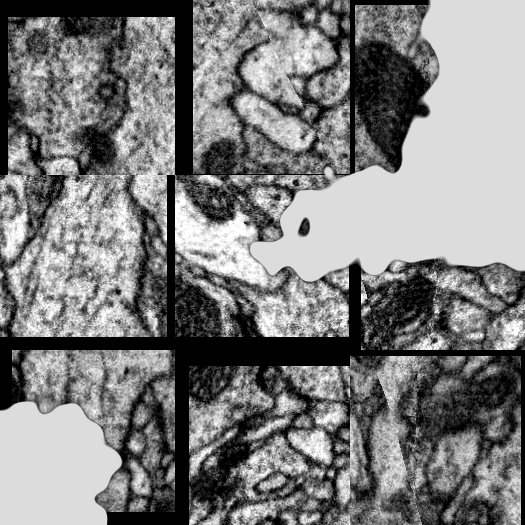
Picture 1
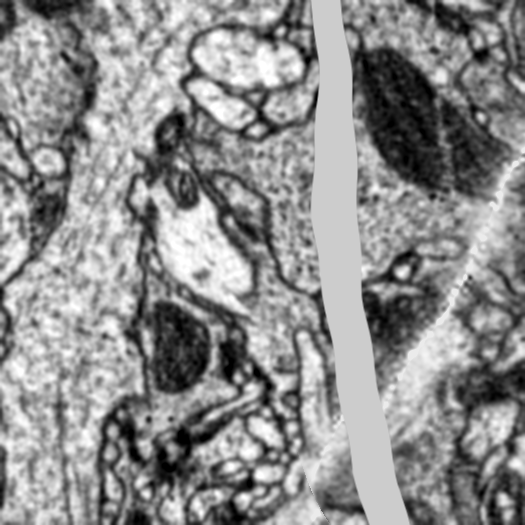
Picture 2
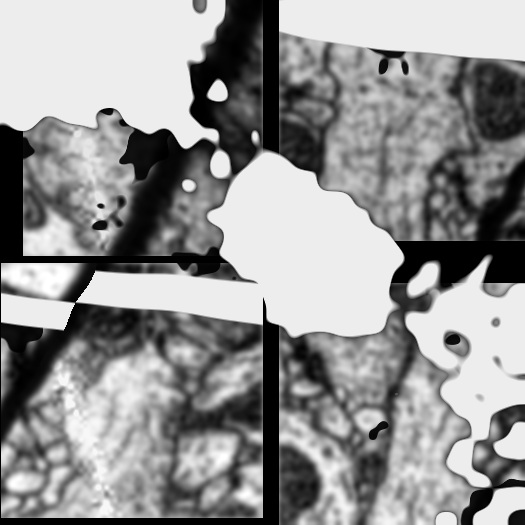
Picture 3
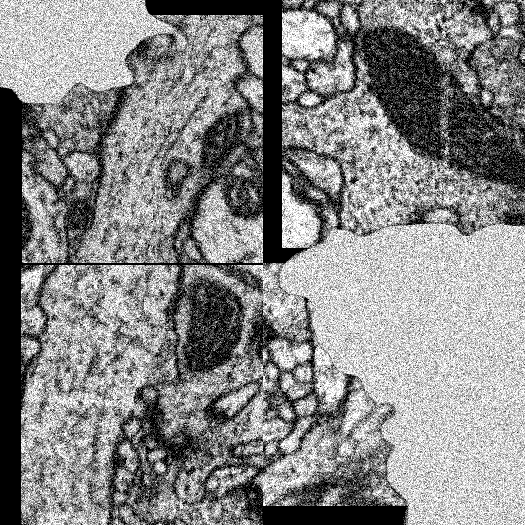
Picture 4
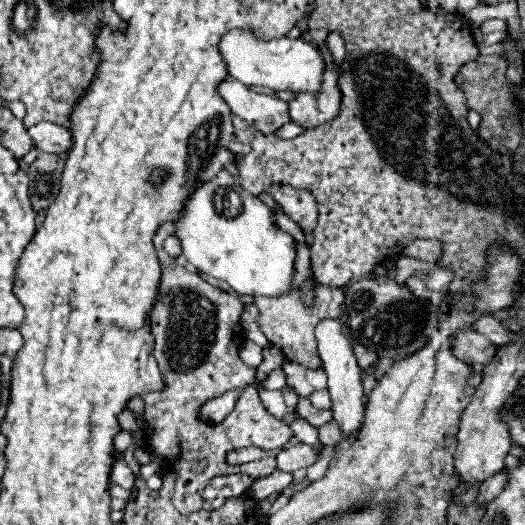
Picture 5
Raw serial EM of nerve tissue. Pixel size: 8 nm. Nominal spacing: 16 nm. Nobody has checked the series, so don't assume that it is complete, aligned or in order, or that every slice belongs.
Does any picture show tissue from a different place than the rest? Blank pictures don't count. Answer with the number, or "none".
none

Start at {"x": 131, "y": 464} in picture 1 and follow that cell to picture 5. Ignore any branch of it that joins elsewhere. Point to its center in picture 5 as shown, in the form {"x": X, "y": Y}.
{"x": 122, "y": 474}

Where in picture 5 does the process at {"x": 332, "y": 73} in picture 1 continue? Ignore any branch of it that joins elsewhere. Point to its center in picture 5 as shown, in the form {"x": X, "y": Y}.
{"x": 307, "y": 109}

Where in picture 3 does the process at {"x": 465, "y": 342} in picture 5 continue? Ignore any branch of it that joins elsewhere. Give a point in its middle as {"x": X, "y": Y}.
{"x": 180, "y": 351}

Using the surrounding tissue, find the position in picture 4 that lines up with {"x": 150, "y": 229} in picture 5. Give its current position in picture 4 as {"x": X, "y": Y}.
{"x": 171, "y": 231}

